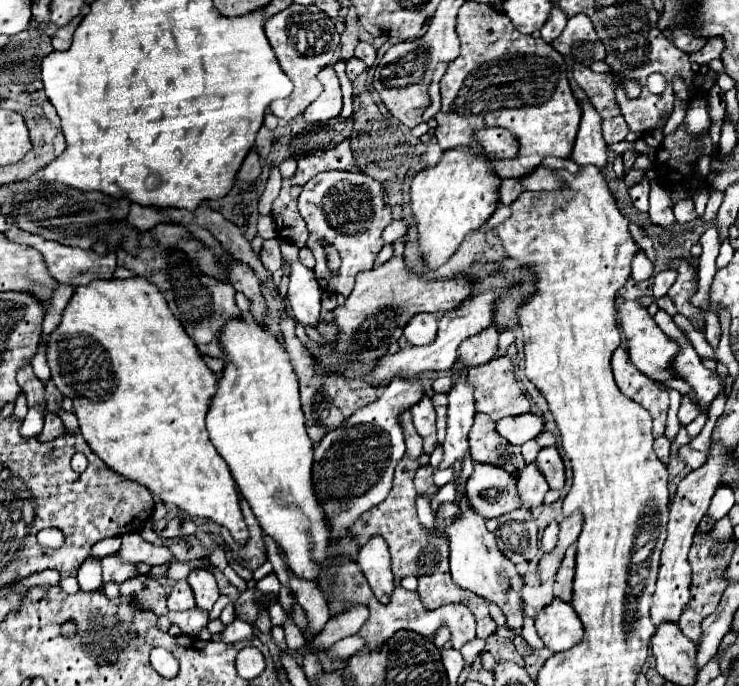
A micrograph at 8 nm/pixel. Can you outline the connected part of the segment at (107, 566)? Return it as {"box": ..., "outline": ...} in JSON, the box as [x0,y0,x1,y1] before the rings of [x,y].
{"box":[102,555,138,583],"outline":[[[108,555],[102,559],[102,571],[104,571],[104,583],[108,583],[108,581],[122,583],[122,581],[138,575],[138,565],[126,563],[126,561],[118,559],[118,555]]]}

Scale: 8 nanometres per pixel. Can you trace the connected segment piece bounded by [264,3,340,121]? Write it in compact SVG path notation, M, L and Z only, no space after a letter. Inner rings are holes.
M296 3L290 5L288 9L284 9L282 13L274 15L272 19L268 19L264 23L264 33L276 53L280 69L294 83L292 95L286 99L272 101L270 111L280 119L290 121L290 119L298 117L322 93L322 85L318 83L316 75L334 61L332 51L336 51L340 45L340 33L336 31L334 21L326 13L322 13L316 5L304 7L304 5L296 5Z

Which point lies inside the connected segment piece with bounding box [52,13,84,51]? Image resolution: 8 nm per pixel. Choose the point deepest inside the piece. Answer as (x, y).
(61, 41)

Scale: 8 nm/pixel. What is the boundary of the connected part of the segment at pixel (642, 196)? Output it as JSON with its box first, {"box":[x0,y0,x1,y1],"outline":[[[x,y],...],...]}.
{"box":[630,169,652,213],"outline":[[[652,169],[646,171],[644,181],[642,181],[640,185],[630,187],[630,199],[632,199],[632,205],[634,205],[638,211],[642,211],[642,213],[648,211],[648,189],[650,189],[648,185],[650,185],[650,179],[652,179]]]}

